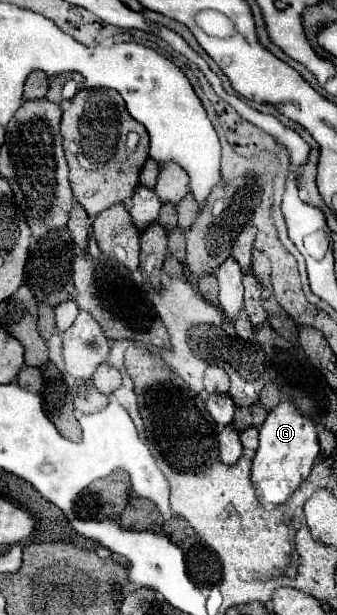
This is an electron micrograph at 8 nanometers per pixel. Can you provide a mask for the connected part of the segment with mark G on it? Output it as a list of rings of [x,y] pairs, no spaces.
[[[292,400],[278,402],[260,426],[260,446],[252,458],[252,484],[260,502],[284,504],[288,494],[292,494],[308,478],[318,454],[320,444],[314,420],[302,416]]]

